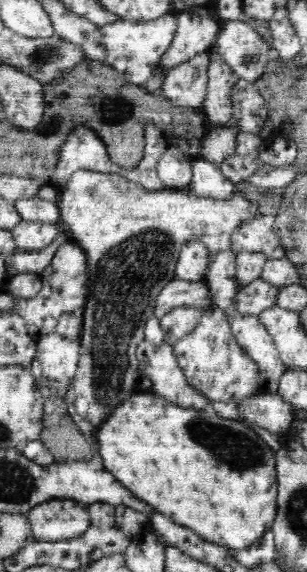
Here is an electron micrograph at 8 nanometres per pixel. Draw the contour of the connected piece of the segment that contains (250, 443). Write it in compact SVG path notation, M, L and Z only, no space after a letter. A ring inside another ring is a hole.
M139 392L118 406L118 409L106 420L102 428L98 430L98 441L105 469L109 470L123 486L127 486L137 496L137 499L141 498L141 501L145 501L153 509L170 518L175 524L195 531L208 543L223 547L231 552L242 551L254 547L266 533L272 530L279 510L276 454L270 450L261 436L257 435L257 432L253 431L247 424L243 425L241 421L220 417L215 409L199 410L193 407L179 406L155 392Z

